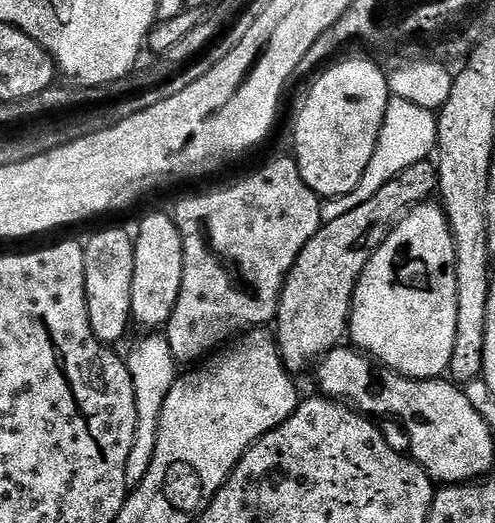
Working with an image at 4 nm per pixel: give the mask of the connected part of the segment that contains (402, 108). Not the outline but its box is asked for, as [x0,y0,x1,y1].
[322,97,438,222]

